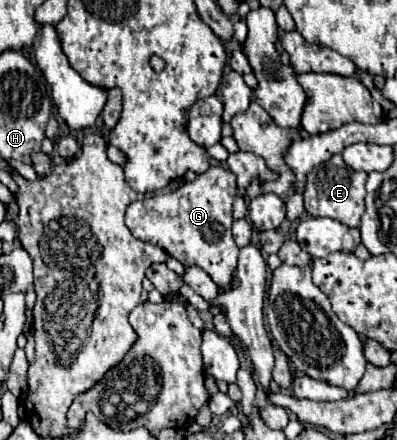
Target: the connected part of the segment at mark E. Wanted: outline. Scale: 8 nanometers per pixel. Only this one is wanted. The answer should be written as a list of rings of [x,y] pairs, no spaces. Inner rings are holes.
[[[333,155],[325,163],[313,167],[305,181],[303,201],[305,211],[313,217],[329,217],[335,219],[347,227],[359,227],[359,219],[365,213],[365,183],[367,173],[365,171],[353,171],[341,155]]]

